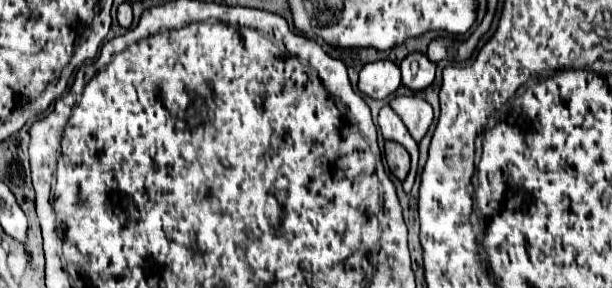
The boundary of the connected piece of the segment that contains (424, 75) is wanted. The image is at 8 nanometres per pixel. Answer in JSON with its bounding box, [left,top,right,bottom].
[402,53,434,91]

